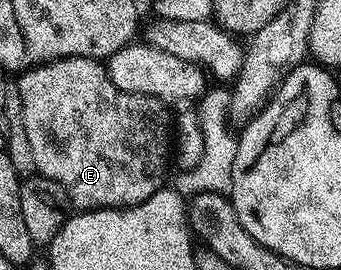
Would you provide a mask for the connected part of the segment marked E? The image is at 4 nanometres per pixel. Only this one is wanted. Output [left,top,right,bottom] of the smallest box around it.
[17,58,173,212]

